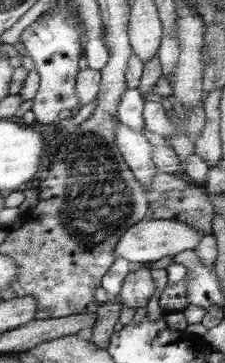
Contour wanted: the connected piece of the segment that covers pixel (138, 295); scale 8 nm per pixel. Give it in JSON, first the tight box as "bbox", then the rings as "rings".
{"bbox":[119,265,155,308],"rings":[[[142,265],[127,274],[119,296],[120,301],[126,306],[138,308],[147,305],[153,293],[155,293],[155,285],[150,269]]]}

